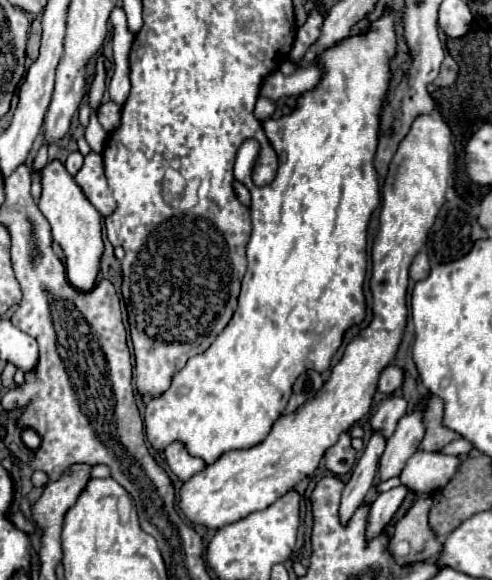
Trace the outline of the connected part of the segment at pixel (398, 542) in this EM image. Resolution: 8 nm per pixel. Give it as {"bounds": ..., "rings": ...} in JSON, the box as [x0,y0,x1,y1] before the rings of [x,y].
{"bounds":[389,494,443,564],"rings":[[[419,494],[411,510],[395,524],[389,552],[399,564],[433,560],[441,554],[443,542],[439,536],[433,536],[433,528],[429,528],[431,506],[433,498],[429,494]]]}

